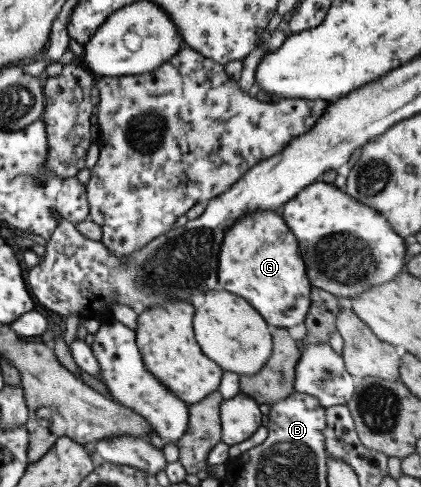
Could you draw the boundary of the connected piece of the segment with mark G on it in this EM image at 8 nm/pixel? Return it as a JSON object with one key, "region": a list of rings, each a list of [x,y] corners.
{"region":[[[271,209],[249,211],[237,218],[224,234],[216,272],[220,288],[247,300],[267,324],[276,328],[287,329],[304,322],[312,285],[297,252],[295,236],[285,226],[283,217]]]}

